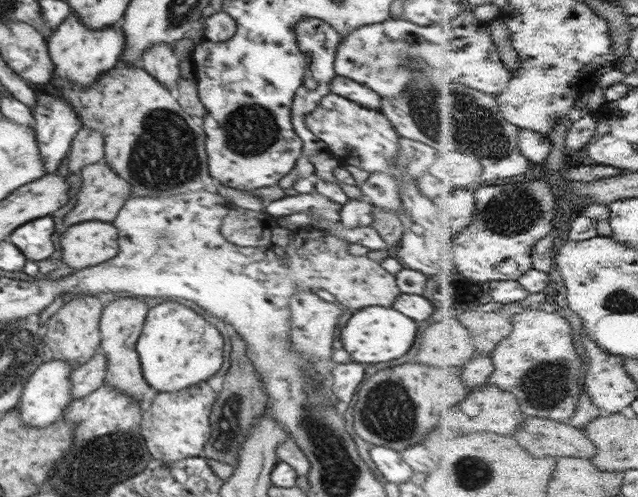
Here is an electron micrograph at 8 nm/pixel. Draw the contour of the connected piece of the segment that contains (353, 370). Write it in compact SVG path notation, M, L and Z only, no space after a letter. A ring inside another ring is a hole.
M356 362L335 364L330 388L343 407L354 397L358 385L362 383L364 369L364 365Z

